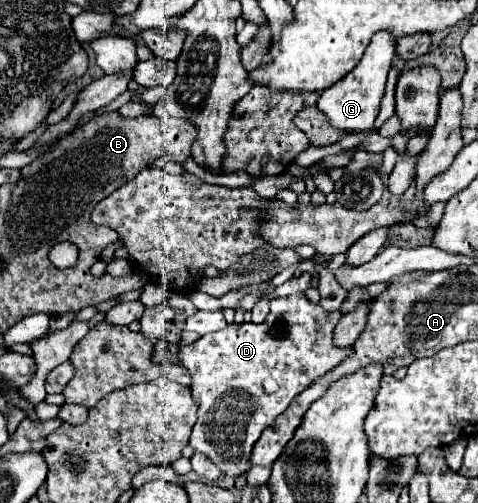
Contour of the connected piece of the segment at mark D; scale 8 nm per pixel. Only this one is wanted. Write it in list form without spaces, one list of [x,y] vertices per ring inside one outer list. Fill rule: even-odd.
[[[293,295],[287,299],[273,299],[271,313],[261,325],[231,323],[221,331],[203,335],[195,343],[181,347],[179,361],[191,373],[191,393],[199,403],[197,423],[191,433],[191,447],[211,457],[211,461],[227,475],[239,477],[247,473],[251,449],[261,433],[273,425],[273,421],[289,407],[295,395],[337,367],[351,353],[351,347],[339,349],[333,345],[333,327],[339,317],[339,313],[325,313],[321,305],[311,303],[305,295]]]

